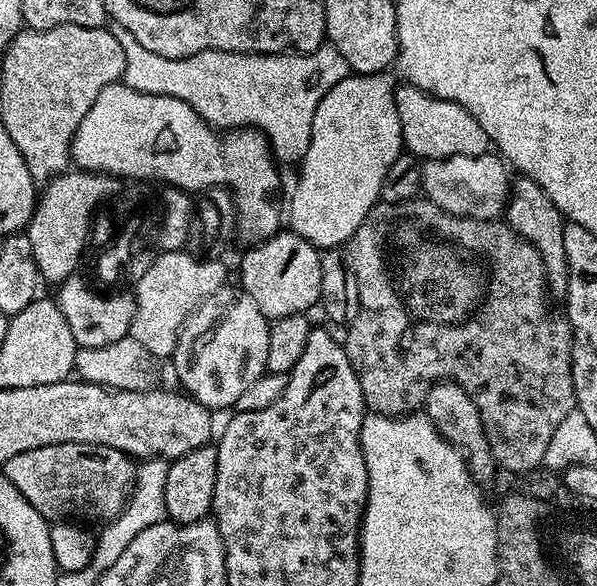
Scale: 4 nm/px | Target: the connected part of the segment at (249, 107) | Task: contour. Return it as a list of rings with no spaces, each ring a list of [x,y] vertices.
[[[112,24],[110,30],[114,34],[114,38],[118,38],[118,43],[122,45],[122,54],[126,54],[123,83],[146,94],[178,98],[182,102],[186,102],[206,123],[217,130],[255,128],[268,139],[273,157],[281,165],[292,163],[295,165],[303,160],[306,150],[310,146],[310,134],[314,126],[314,110],[318,110],[318,102],[322,102],[326,93],[334,90],[334,86],[338,86],[338,82],[342,82],[350,75],[346,58],[342,58],[342,54],[338,54],[338,50],[331,46],[322,46],[313,52],[278,56],[254,54],[253,52],[210,50],[209,52],[199,52],[190,58],[171,60],[162,58],[158,54],[150,54],[150,50],[146,50],[146,46],[141,46],[134,39],[134,34],[130,34],[126,30],[126,26]]]

